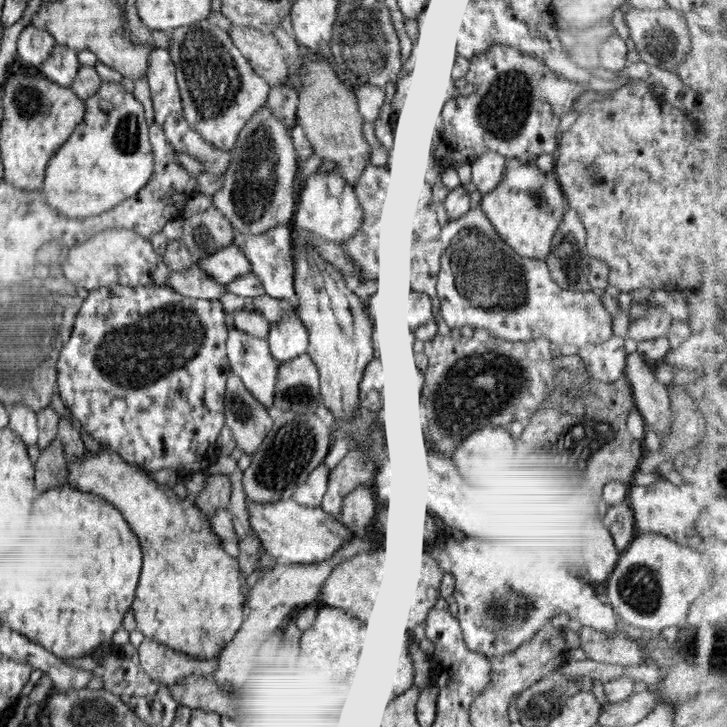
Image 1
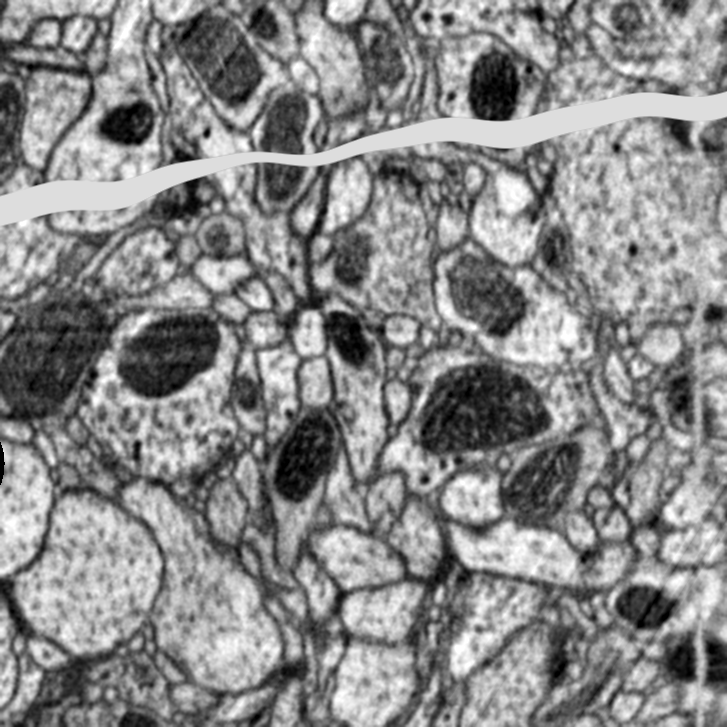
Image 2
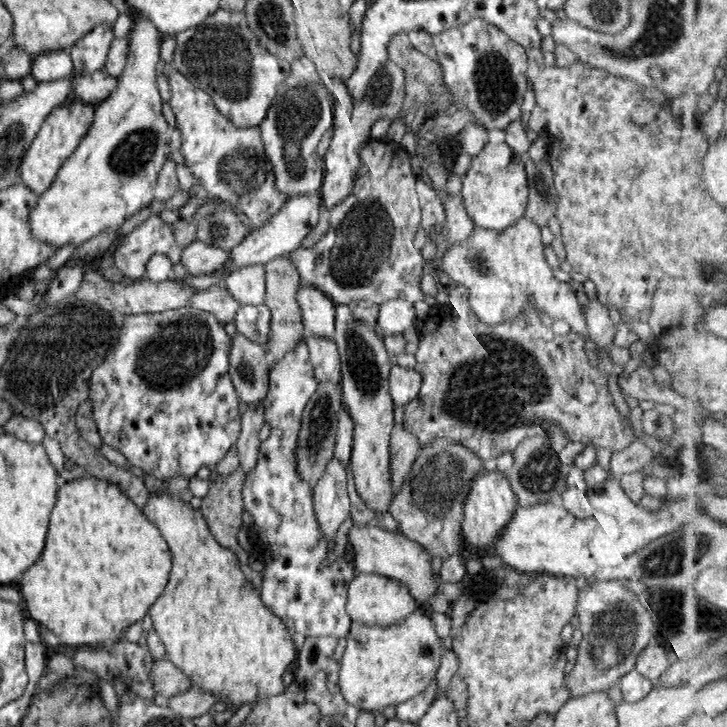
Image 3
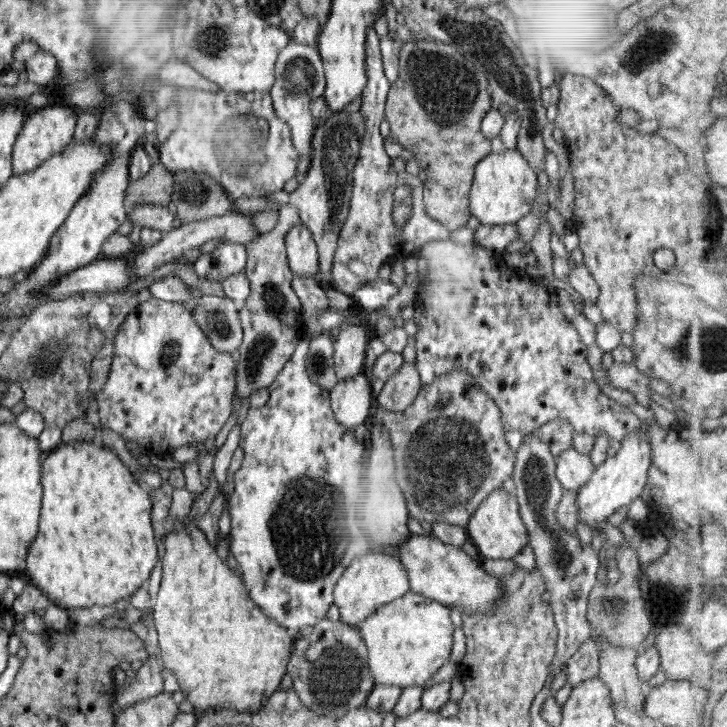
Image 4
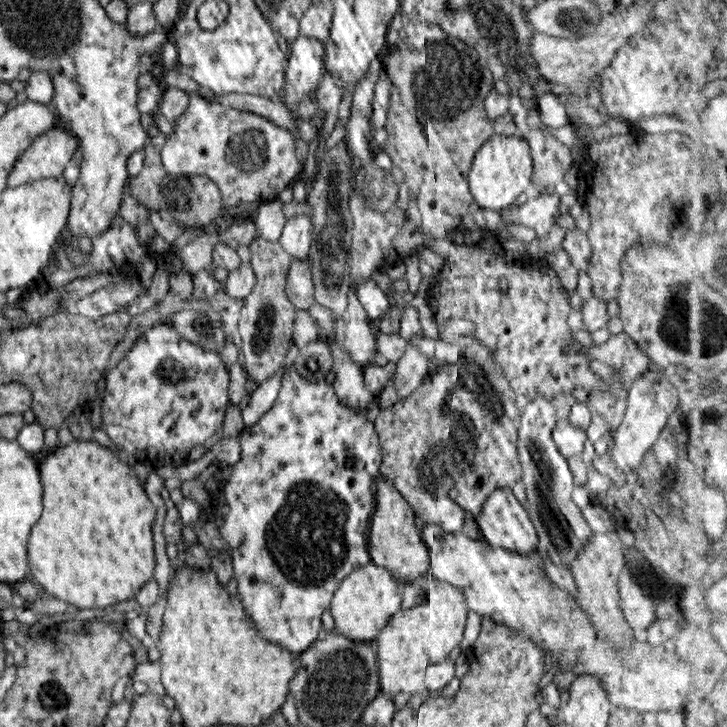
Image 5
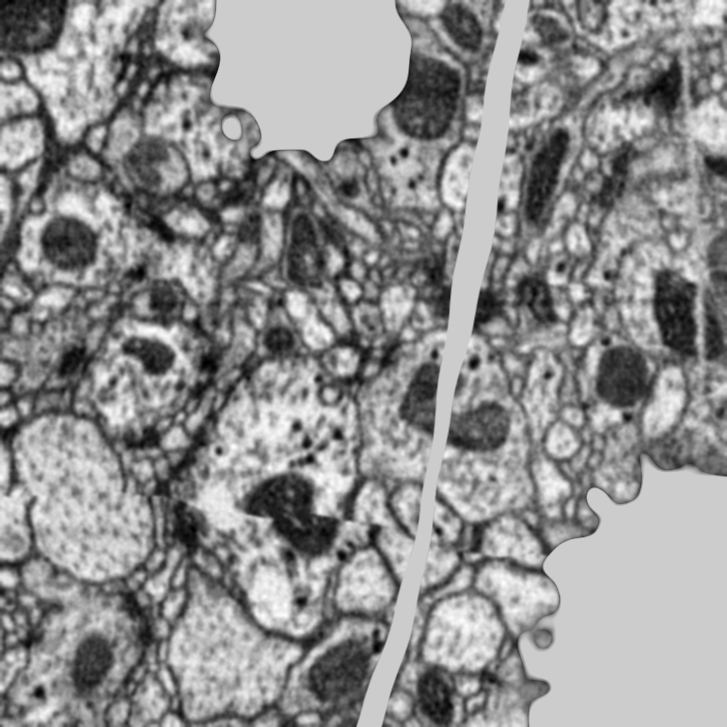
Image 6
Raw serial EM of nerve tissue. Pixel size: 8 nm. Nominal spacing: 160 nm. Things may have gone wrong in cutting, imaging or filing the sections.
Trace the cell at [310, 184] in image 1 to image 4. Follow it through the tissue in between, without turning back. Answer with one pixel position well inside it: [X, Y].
[357, 4]

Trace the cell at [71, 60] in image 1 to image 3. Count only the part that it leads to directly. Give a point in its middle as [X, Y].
[89, 54]

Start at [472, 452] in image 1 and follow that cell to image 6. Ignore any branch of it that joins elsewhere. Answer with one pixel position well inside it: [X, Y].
[508, 542]

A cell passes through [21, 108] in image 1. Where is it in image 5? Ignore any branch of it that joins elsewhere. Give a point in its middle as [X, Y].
[49, 156]

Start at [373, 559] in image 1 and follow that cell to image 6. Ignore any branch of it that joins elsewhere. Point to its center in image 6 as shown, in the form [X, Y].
[365, 588]

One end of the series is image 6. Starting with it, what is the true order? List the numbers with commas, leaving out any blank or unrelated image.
6, 5, 4, 3, 2, 1

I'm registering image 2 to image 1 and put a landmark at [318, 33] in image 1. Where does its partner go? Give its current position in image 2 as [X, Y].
[338, 32]

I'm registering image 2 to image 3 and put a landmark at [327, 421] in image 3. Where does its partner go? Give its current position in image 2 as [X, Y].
[324, 422]

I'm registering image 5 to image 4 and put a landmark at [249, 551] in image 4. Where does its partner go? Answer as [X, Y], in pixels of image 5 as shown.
[249, 564]

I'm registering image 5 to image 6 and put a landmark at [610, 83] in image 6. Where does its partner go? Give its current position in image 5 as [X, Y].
[617, 70]

